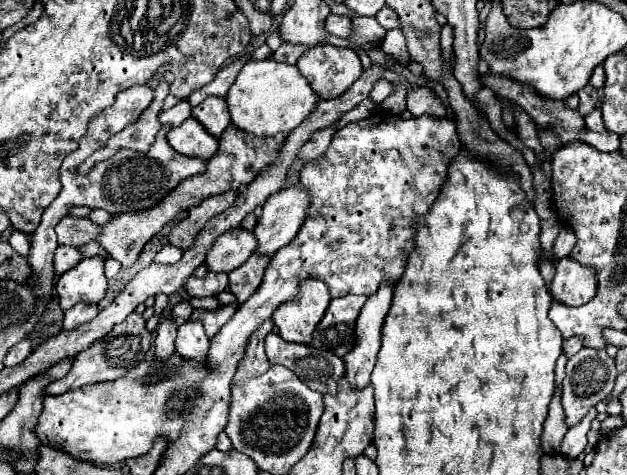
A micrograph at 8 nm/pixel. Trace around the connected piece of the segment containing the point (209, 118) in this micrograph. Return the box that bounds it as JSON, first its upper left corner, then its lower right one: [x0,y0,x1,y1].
[192,96,230,138]

